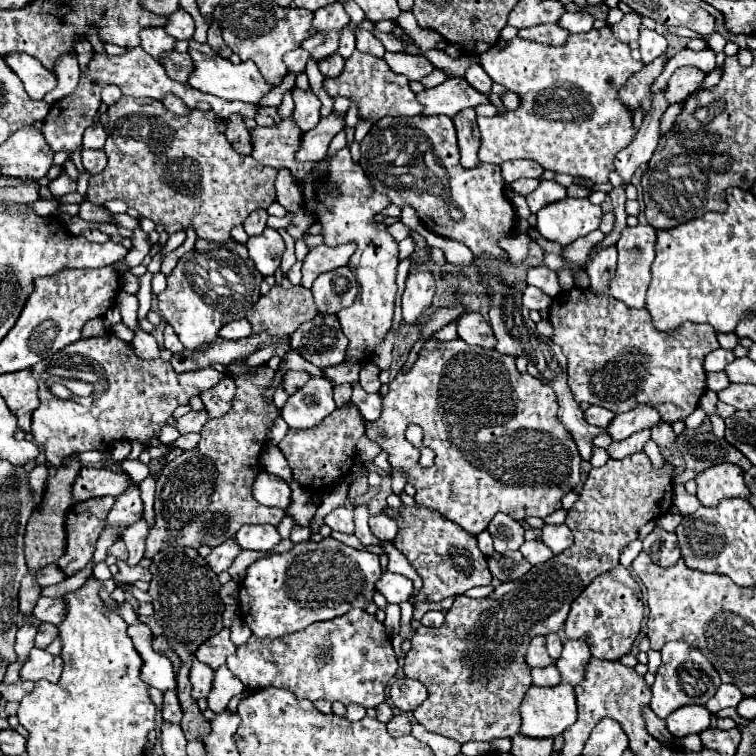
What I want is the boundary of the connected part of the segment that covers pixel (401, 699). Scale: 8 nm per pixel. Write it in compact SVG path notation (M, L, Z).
M400 678L390 686L390 698L396 708L412 712L414 708L418 708L418 704L422 704L428 698L428 692L418 680Z

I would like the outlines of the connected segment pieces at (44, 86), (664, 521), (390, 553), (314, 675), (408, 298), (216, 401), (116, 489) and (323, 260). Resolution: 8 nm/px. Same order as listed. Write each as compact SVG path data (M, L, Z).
M8 54L4 62L20 76L20 80L24 82L24 90L32 100L42 100L44 94L54 90L58 84L56 76L50 74L50 70L46 70L42 62L32 56Z
M664 514L662 518L658 518L658 522L656 522L656 526L660 526L660 528L664 528L664 530L676 530L678 528L678 524L682 522L682 514Z
M380 542L380 548L386 552L386 556L390 558L390 562L388 562L388 570L390 572L396 572L396 574L402 574L402 576L408 576L412 582L414 582L414 586L416 586L416 590L414 590L414 594L418 594L418 590L420 590L420 586L422 586L422 580L418 578L418 574L414 574L414 568L408 564L408 560L404 558L404 554L392 544L392 542Z
M358 608L350 610L346 616L338 616L326 622L314 622L304 630L286 634L270 642L258 642L258 638L250 638L244 646L238 646L238 650L228 658L226 664L250 690L274 686L294 692L300 700L328 700L342 702L344 706L360 704L364 708L376 708L384 702L386 684L398 670L398 660L392 650L392 642L384 632L384 624L380 624L374 616L366 614L366 610Z
M414 264L410 268L406 290L402 294L402 318L408 326L418 324L422 312L432 306L434 286L434 276L422 264Z
M224 376L214 388L210 390L204 390L200 394L206 410L210 412L210 418L214 416L220 416L224 414L226 410L230 410L230 402L234 398L234 392L236 392L236 386L234 386L234 380L230 376Z
M82 466L76 482L74 482L74 500L82 502L96 496L118 496L126 492L132 486L130 476L120 470L108 470L108 468L92 468Z
M354 242L350 244L342 244L342 246L316 246L308 252L308 256L304 258L304 266L302 266L302 286L310 288L314 278L322 272L334 270L338 266L346 266L350 256L354 254Z

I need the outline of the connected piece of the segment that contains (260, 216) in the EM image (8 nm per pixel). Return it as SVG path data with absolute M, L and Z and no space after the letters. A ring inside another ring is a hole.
M254 210L248 218L246 218L246 222L244 222L244 230L246 230L246 234L248 236L258 236L258 234L262 234L262 230L266 228L266 220L268 220L268 212L266 210Z

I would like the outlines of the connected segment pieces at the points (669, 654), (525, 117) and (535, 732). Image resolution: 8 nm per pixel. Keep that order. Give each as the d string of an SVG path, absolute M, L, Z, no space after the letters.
M670 642L662 650L662 664L656 672L656 682L652 684L652 698L650 708L662 720L666 720L674 710L688 706L688 704L706 704L718 690L720 676L714 666L692 646L684 642Z
M610 26L590 30L584 34L572 34L568 36L566 44L558 48L514 38L502 50L494 46L488 52L480 54L480 64L494 82L516 92L522 102L518 110L506 112L502 116L478 116L480 162L502 164L506 160L528 158L538 162L546 170L584 176L592 182L608 182L608 174L610 170L614 170L614 154L622 150L626 144L630 144L636 136L632 128L632 114L618 100L618 88L626 84L626 78L634 74L634 70L642 68L642 62L632 60L630 46L614 38Z
M556 684L550 688L530 686L522 706L520 734L530 738L554 738L576 722L574 688Z

